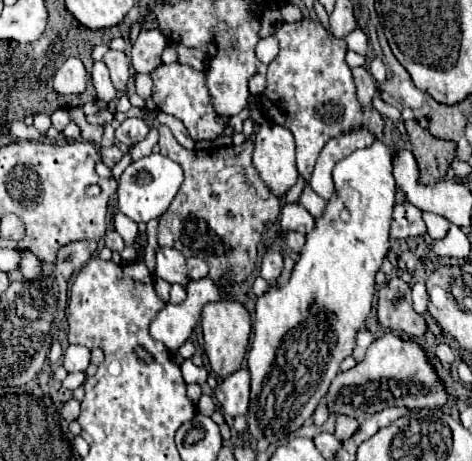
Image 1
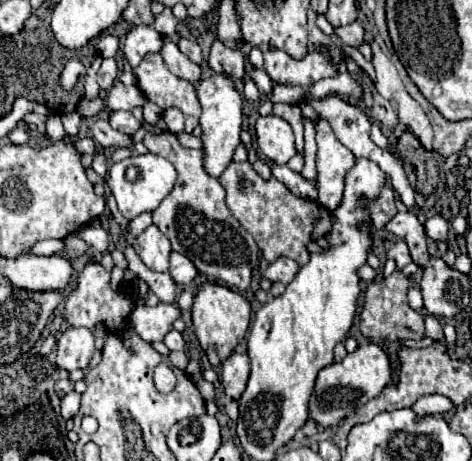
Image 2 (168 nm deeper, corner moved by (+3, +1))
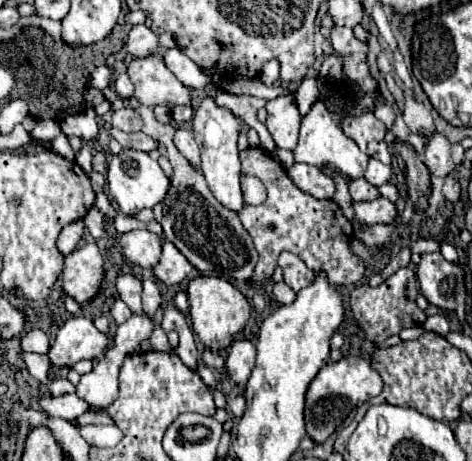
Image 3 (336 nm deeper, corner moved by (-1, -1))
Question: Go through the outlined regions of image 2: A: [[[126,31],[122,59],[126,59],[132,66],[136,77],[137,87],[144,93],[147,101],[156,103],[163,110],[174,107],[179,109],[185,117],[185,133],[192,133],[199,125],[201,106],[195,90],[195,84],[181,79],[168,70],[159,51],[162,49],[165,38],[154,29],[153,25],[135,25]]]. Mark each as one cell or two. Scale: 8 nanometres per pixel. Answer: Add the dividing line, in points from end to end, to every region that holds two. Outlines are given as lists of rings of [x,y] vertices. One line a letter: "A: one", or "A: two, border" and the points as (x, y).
A: two, border (158, 52), (149, 52), (133, 68)

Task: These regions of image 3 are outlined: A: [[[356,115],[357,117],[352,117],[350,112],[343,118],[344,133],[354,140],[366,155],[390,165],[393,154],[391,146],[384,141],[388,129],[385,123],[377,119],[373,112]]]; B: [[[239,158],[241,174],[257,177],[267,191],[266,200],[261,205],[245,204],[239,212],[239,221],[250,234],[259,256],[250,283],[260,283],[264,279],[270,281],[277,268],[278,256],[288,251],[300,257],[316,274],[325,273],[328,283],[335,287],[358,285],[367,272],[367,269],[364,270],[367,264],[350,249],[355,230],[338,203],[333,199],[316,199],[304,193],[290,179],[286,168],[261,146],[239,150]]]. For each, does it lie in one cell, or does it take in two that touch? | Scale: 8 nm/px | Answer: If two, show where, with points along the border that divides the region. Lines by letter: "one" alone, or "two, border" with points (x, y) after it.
A: one
B: one

